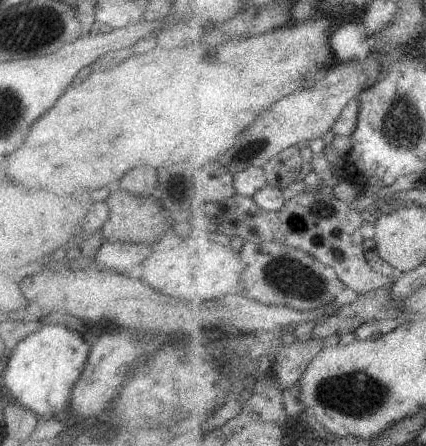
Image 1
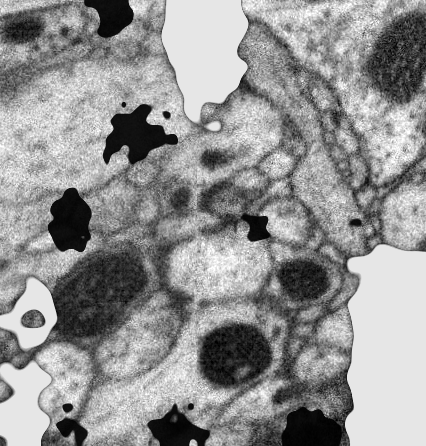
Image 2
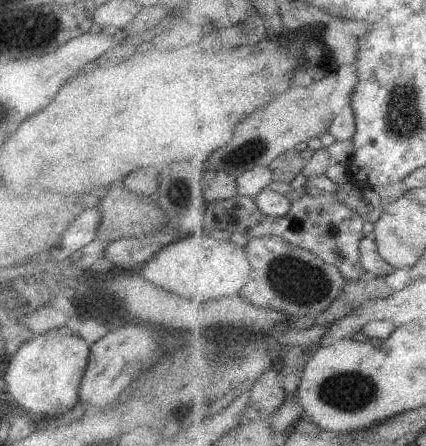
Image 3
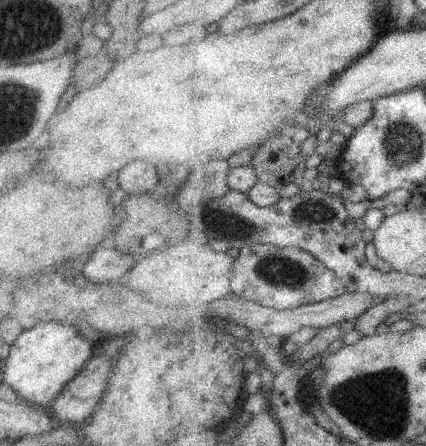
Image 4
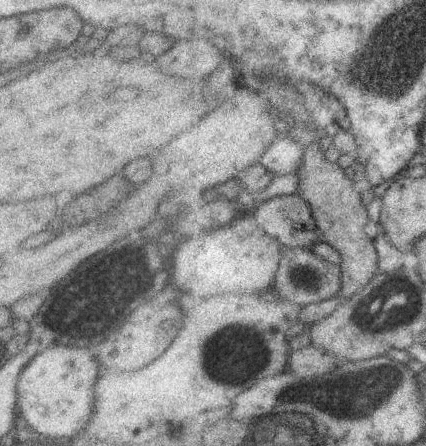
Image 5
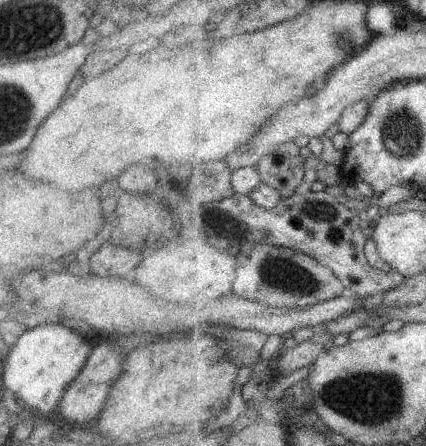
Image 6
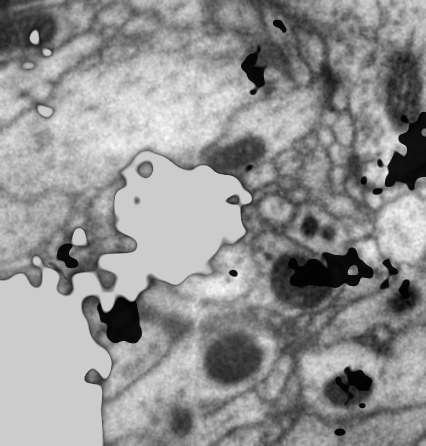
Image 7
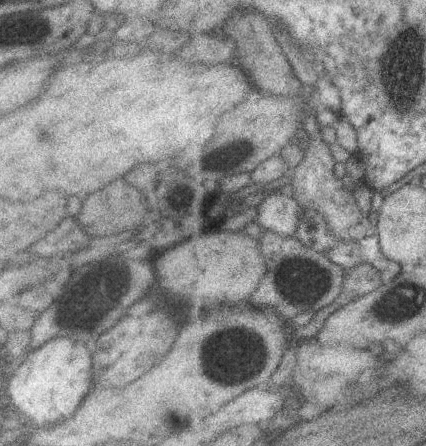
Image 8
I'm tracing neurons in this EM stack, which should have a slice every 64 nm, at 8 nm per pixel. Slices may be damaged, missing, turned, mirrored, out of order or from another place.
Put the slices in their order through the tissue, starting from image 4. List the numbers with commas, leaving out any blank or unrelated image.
4, 6, 1, 3, 7, 8, 2, 5

